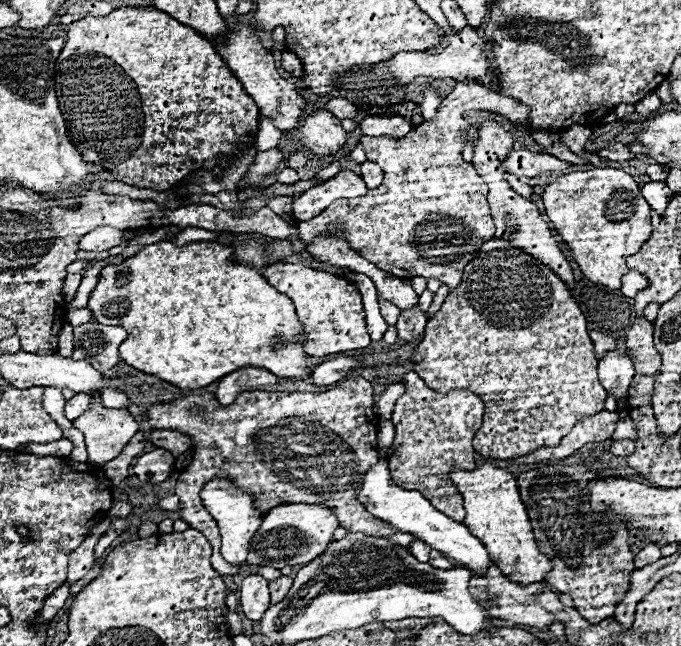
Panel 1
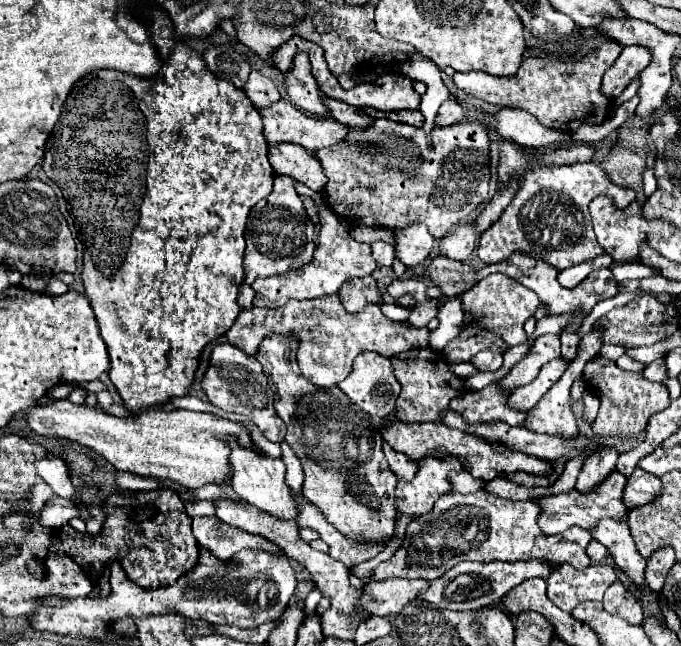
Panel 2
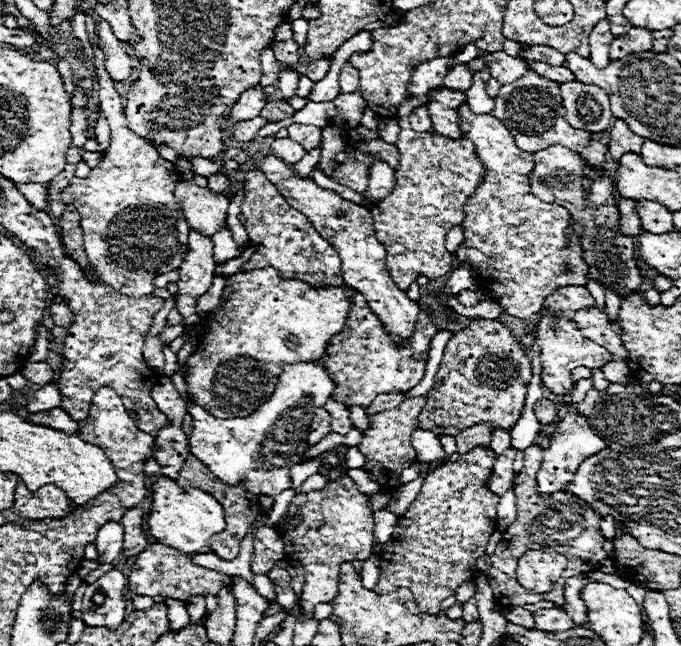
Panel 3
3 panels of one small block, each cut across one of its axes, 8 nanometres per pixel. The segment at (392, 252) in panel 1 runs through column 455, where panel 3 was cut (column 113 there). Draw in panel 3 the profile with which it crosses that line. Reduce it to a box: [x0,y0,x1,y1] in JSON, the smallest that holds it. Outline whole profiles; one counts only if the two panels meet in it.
[60,46,190,298]

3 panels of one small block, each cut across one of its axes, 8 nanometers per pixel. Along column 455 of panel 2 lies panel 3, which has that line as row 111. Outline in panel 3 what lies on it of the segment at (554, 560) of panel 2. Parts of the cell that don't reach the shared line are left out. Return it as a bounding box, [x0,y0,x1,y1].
[492,70,590,152]

